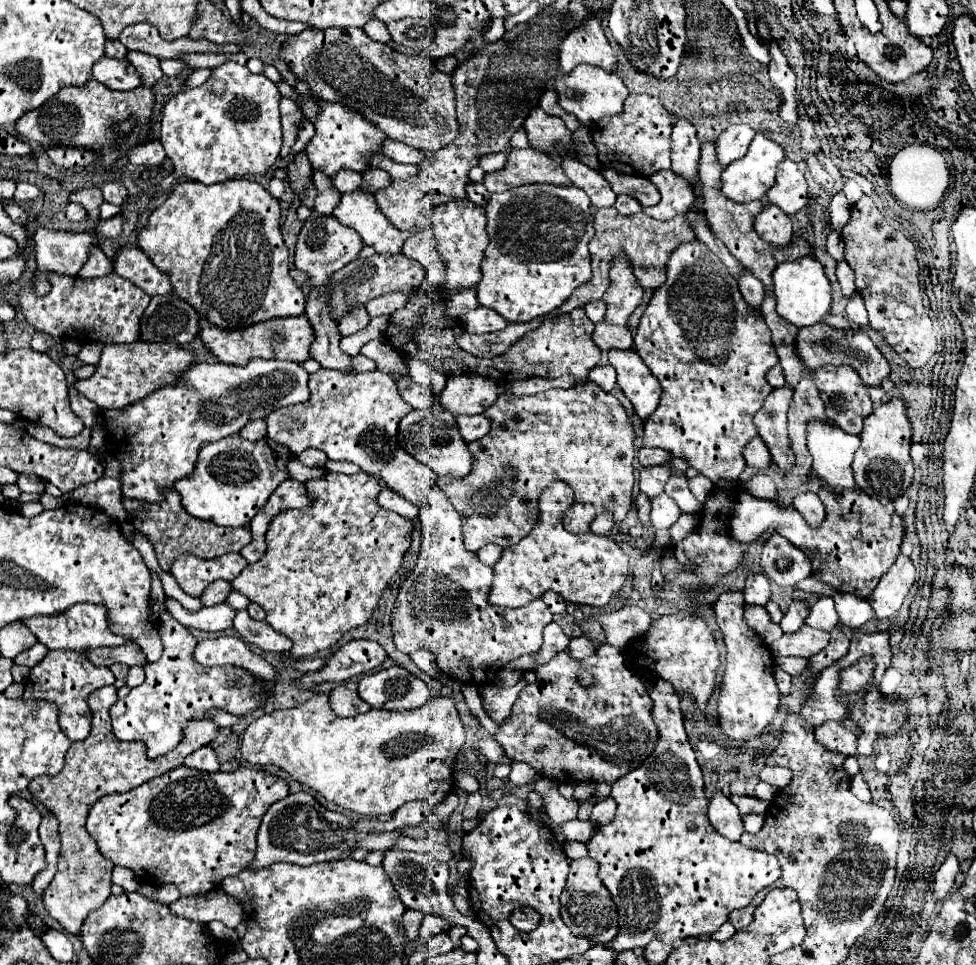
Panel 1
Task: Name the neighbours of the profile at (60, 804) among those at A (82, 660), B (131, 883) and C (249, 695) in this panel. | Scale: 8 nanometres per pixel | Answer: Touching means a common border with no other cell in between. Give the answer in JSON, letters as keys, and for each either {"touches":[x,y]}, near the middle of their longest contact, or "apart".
{"A":{"touches":[91,713]},"B":{"touches":[111,874]},"C":{"touches":[143,742]}}

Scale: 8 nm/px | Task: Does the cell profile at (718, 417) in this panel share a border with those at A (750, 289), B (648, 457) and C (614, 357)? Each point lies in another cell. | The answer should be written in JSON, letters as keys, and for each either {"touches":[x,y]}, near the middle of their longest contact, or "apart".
{"A":{"touches":[745,300]},"B":{"touches":[660,448]},"C":{"touches":[655,377]}}

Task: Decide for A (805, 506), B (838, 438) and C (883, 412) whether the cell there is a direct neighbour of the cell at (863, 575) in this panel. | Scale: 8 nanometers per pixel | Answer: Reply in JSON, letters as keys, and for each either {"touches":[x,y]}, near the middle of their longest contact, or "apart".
{"A":{"touches":[805,520]},"B":{"touches":[836,493]},"C":{"touches":[873,495]}}

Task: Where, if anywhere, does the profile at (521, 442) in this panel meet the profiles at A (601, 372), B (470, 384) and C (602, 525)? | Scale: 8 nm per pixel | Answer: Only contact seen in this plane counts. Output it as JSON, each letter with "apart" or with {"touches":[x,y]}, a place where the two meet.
{"A":{"touches":[599,386]},"B":{"touches":[494,402]},"C":{"touches":[600,513]}}

